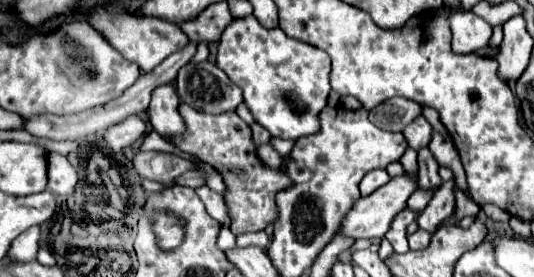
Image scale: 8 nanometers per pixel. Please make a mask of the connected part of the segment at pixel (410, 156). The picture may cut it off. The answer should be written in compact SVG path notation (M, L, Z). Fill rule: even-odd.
M408 147L406 153L404 153L404 157L400 159L400 163L402 163L402 167L406 169L408 175L416 175L418 173L418 153L414 149Z

